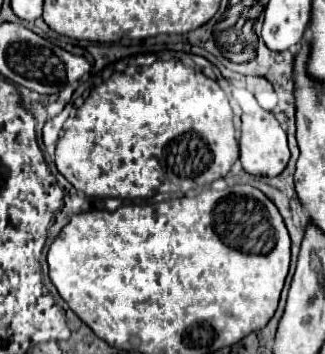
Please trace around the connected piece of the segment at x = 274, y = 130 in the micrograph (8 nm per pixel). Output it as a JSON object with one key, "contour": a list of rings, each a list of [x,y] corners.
{"contour":[[[232,88],[232,96],[242,108],[242,126],[240,126],[240,162],[248,174],[258,176],[278,176],[290,158],[290,150],[286,144],[286,132],[272,112],[266,112],[258,106],[256,98],[244,88]]]}

